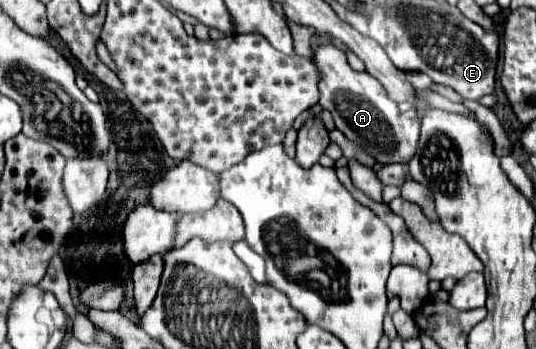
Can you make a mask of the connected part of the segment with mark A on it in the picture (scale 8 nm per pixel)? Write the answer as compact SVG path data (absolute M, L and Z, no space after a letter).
M316 34L312 62L320 74L318 88L320 100L318 108L330 110L336 128L352 142L362 146L376 162L408 162L414 156L420 136L420 118L414 110L398 110L398 104L392 102L384 88L368 72L356 72L350 68L346 54L332 44L330 34Z

